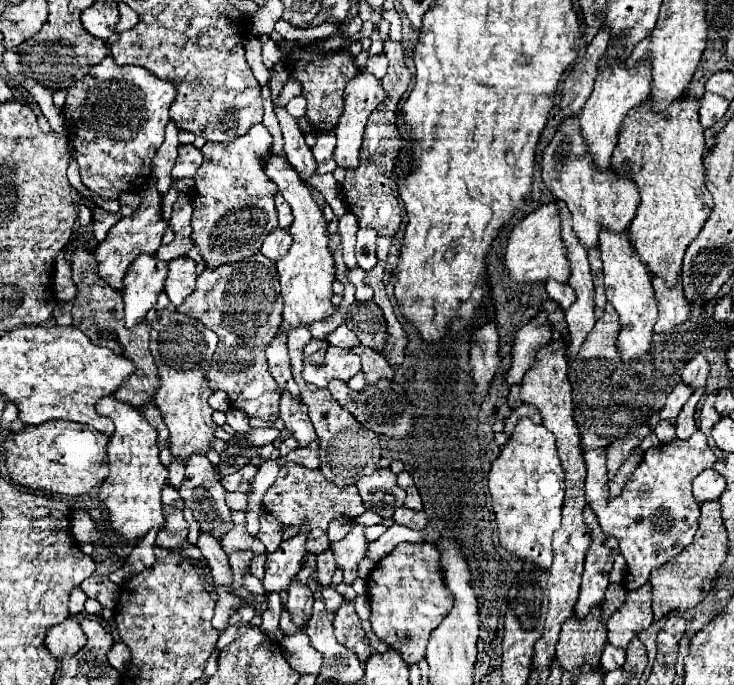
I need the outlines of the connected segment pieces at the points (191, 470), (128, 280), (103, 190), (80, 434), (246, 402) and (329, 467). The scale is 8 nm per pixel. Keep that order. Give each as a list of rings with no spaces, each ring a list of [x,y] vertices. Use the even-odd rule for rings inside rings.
[[[192,455],[190,463],[186,465],[184,483],[178,491],[180,491],[180,497],[184,499],[186,507],[192,511],[194,521],[200,525],[200,533],[210,533],[212,537],[216,537],[220,541],[234,527],[232,517],[230,517],[230,507],[224,503],[226,489],[222,487],[220,479],[214,475],[214,469],[204,455]]]
[[[140,255],[128,269],[124,277],[124,323],[134,327],[144,321],[146,313],[156,303],[160,291],[164,289],[168,273],[168,263],[156,259],[154,255]]]
[[[108,55],[84,79],[68,89],[62,107],[68,141],[78,153],[82,183],[104,199],[118,199],[122,191],[140,191],[152,175],[152,157],[164,141],[168,107],[176,87],[142,67],[118,67]]]
[[[48,421],[42,425],[26,425],[24,429],[10,433],[2,443],[2,451],[6,455],[8,473],[16,485],[22,485],[26,489],[62,493],[62,495],[82,495],[98,487],[108,475],[106,443],[108,443],[108,437],[92,427],[72,423],[72,421]]]
[[[238,261],[238,263],[218,267],[218,269],[204,269],[196,279],[194,293],[186,297],[186,301],[178,307],[178,313],[198,319],[220,337],[210,369],[206,373],[208,387],[212,391],[224,391],[234,409],[246,411],[250,417],[258,417],[262,421],[274,421],[280,411],[278,409],[280,391],[272,375],[268,373],[264,349],[270,345],[270,341],[278,333],[278,327],[282,323],[282,307],[284,307],[284,301],[280,299],[278,275],[276,275],[276,269],[270,269],[270,261]]]
[[[308,327],[288,329],[288,353],[290,353],[290,361],[292,361],[292,373],[294,373],[294,379],[300,387],[300,397],[310,409],[308,415],[310,415],[314,431],[318,435],[320,471],[330,483],[336,483],[338,487],[356,485],[358,479],[362,479],[364,475],[370,475],[374,469],[378,469],[378,461],[382,459],[382,443],[380,443],[380,437],[372,429],[362,427],[348,413],[348,409],[338,405],[332,399],[328,389],[316,389],[316,391],[308,389],[306,381],[302,379],[302,359],[304,359],[302,349],[310,339],[312,339],[312,335],[310,335]]]

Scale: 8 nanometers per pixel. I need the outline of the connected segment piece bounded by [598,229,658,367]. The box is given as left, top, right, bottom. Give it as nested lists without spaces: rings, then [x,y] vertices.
[[[602,229],[598,235],[598,247],[600,247],[602,263],[604,263],[606,297],[612,303],[612,307],[618,311],[620,323],[622,323],[622,331],[618,335],[616,345],[618,345],[618,351],[622,353],[624,367],[628,367],[632,359],[638,359],[640,355],[648,351],[650,341],[652,341],[652,329],[658,315],[654,289],[652,289],[652,277],[646,263],[642,263],[640,257],[634,255],[628,231],[616,233],[616,231]]]

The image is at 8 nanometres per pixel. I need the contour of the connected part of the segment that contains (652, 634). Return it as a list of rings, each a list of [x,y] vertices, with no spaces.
[[[656,621],[656,623],[652,623],[648,629],[644,629],[640,635],[638,635],[638,639],[644,643],[644,647],[646,647],[646,651],[648,651],[648,655],[650,655],[650,659],[654,657],[654,649],[656,649],[656,633],[658,633],[658,629],[660,629],[660,623]]]

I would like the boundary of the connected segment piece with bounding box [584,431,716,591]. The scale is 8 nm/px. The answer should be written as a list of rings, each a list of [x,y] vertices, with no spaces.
[[[696,431],[686,441],[674,439],[672,443],[652,447],[644,453],[642,463],[628,477],[622,495],[618,497],[610,497],[606,449],[588,450],[584,460],[588,469],[585,480],[588,505],[598,515],[602,531],[620,541],[620,553],[628,563],[624,585],[630,591],[636,591],[648,581],[654,567],[668,563],[692,543],[700,517],[700,503],[692,495],[692,481],[704,469],[712,467],[716,457],[710,451],[702,431]]]

